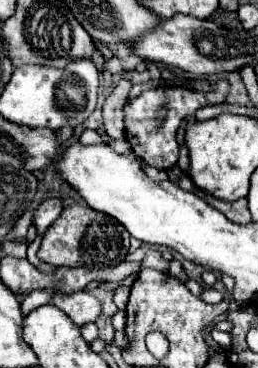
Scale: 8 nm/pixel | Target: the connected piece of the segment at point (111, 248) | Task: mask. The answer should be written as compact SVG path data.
M71 205L65 207L59 219L47 229L43 235L41 247L37 251L37 257L51 265L65 265L65 267L87 267L87 269L105 269L119 265L125 261L129 249L129 233L125 227L103 213L95 213L89 207Z

